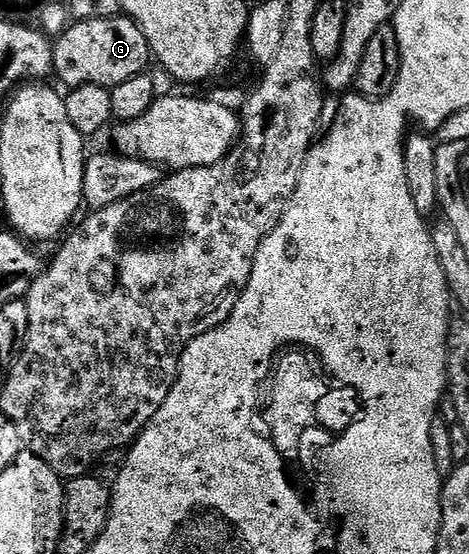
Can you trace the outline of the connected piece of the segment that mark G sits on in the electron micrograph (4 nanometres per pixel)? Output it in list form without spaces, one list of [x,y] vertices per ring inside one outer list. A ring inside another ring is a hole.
[[[126,16],[102,18],[101,20],[85,20],[84,22],[72,21],[63,33],[54,39],[53,64],[55,65],[54,77],[59,77],[64,82],[64,87],[84,86],[97,84],[108,88],[129,80],[129,76],[137,76],[148,69],[147,61],[152,61],[153,55],[141,28]]]

